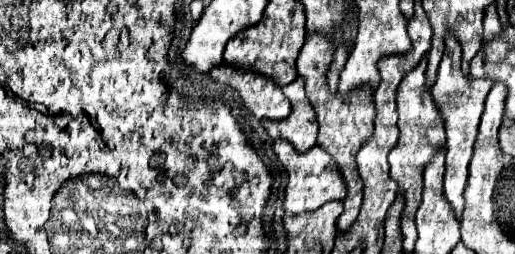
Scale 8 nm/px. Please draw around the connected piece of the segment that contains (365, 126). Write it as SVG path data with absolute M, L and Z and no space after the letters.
M307 35L305 45L301 49L301 55L297 59L297 73L305 79L305 89L311 105L315 107L317 119L319 119L319 145L335 157L339 171L347 183L347 197L345 197L345 211L337 221L339 233L347 231L353 221L359 215L361 197L363 197L363 181L359 179L357 167L355 167L355 155L365 139L373 133L373 121L375 121L375 89L371 85L357 87L353 93L343 97L341 93L331 93L327 87L327 67L331 65L331 59L335 57L335 47L331 47L331 39L323 39L321 35Z

